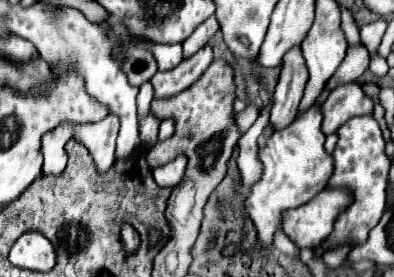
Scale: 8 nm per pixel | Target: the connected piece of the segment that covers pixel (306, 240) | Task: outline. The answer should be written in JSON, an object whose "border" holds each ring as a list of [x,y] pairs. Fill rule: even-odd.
{"border":[[[323,190],[304,205],[283,210],[283,230],[297,246],[313,248],[327,238],[347,202],[351,202],[347,190]]]}

